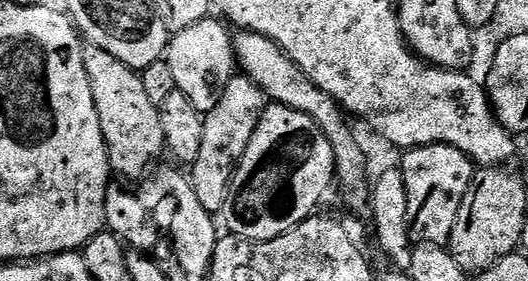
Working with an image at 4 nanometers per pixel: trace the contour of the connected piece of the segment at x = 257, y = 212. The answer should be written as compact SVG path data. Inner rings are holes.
M274 103L268 104L267 109L261 115L261 119L257 123L257 131L253 131L253 139L249 141L249 147L245 151L241 163L235 168L235 176L231 179L231 196L225 210L227 225L231 228L228 230L230 230L234 236L243 237L247 241L268 241L269 239L277 239L281 235L288 233L290 229L296 229L306 217L312 216L312 214L318 210L315 208L318 207L319 200L326 195L327 188L333 185L335 180L335 156L333 155L333 147L329 147L329 139L325 139L325 135L317 127L317 123L313 123L313 119L309 119L309 115L305 115L301 111L293 111L293 107L285 107L284 105L276 105Z

